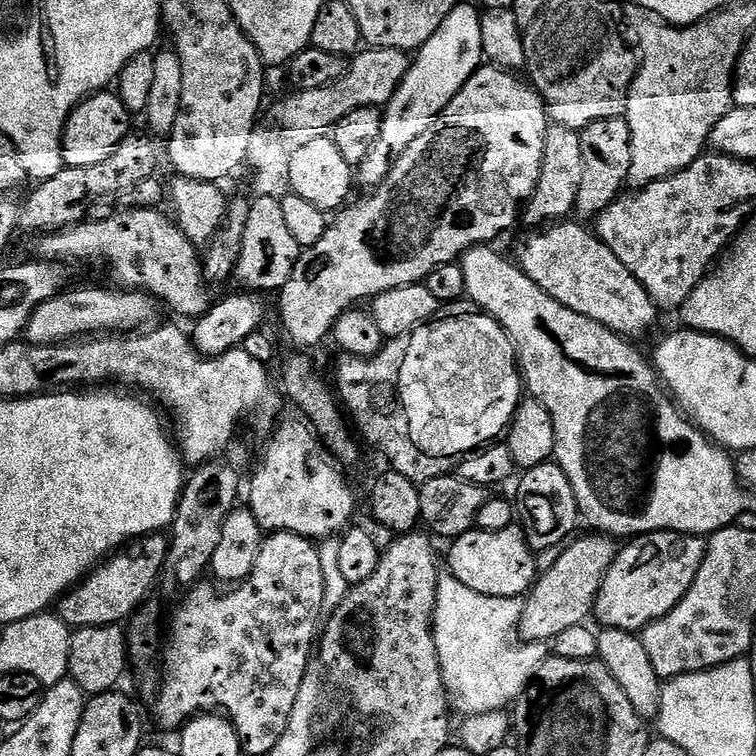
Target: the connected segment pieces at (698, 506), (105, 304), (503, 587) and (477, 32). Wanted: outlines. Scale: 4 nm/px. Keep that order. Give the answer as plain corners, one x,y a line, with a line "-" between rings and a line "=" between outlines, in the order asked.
481,246
479,248
471,248
470,251
465,252
462,259
459,261
460,269
464,275
464,290
467,296
467,299
472,299
474,303
477,304
479,311
485,316
491,316
497,324
503,328
504,333
508,335
509,340
512,342
512,347
516,353
516,359
518,361
518,367
522,373
523,383
526,385
526,392
529,397
533,400
537,400
539,404
544,407
544,409
550,414
552,419
552,425
554,426
554,438
556,439
556,450
554,453
554,462
562,470
562,474
566,474
566,478
570,482
570,490
574,492
574,498
576,499
576,505
580,511
580,519
586,525
589,524
589,529
595,530
597,533
603,534
608,538
617,538
616,536
621,536
622,539
628,540
631,536
648,536
651,532
677,532
675,535
680,538
705,538
704,536
711,537
713,534
723,533
725,530
731,529
732,524
740,515
744,512
744,492
745,489
742,487
741,481
738,479
738,468
734,463
733,457
728,455
725,451
722,451
719,447
716,447
699,429
696,429
693,425
690,425
683,416
683,413
680,412
678,408
669,400
669,397
666,395
665,389
662,387
659,376
656,375
655,367
651,363
648,364
646,361
640,357
640,352
636,348
631,348
633,346
627,339
624,339
623,336
616,335
615,332
612,332
608,328
604,328
602,325
596,324
594,321
586,320
580,314
576,314
570,309
566,309
564,306
556,302
548,294
544,293
530,278
525,274
521,268
519,268
511,260
503,260
498,253
492,249
492,246
=
102,288
68,291
61,291
60,295
46,301
45,304
40,304
38,310
34,310
26,329
26,340
29,345
51,348
67,345
81,338
92,338
97,334
136,334
157,323
155,321
157,301
143,292
131,290
106,292
=
473,530
455,541
448,556
448,568
452,571
449,573
451,579
457,580
473,597
489,596
492,600
519,601
527,597
537,583
537,557
519,531
500,531
=
458,2
454,10
446,14
446,22
442,22
442,26
438,26
438,30
434,30
432,37
415,53
398,90
383,105
380,132
358,165
359,183
360,180
367,186
382,183
397,155
440,117
442,110
446,110
462,86
466,86
468,79
485,63
480,22
482,12
477,8
472,4

